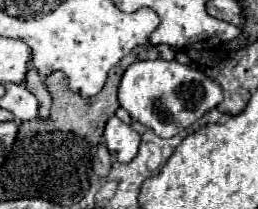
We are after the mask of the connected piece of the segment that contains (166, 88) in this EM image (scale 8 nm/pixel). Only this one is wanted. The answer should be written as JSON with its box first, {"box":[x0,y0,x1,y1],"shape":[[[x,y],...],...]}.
{"box":[119,59,223,137],"shape":[[[155,59],[137,61],[123,73],[119,85],[121,107],[139,123],[153,129],[159,137],[173,137],[201,119],[207,111],[215,109],[223,101],[223,89],[219,83],[209,79],[201,69],[181,65],[177,61]]]}

